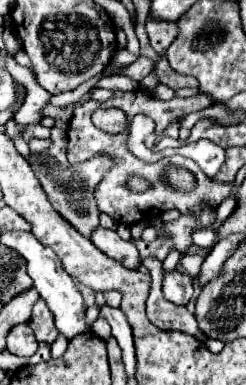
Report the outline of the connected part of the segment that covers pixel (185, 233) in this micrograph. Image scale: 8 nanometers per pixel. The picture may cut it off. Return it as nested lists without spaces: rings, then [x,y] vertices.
[[[208,205],[208,207],[204,207],[204,211],[200,215],[180,215],[176,221],[164,223],[162,235],[156,241],[144,243],[140,239],[134,243],[136,243],[142,259],[148,255],[156,255],[156,259],[164,261],[168,257],[170,249],[184,255],[192,247],[192,233],[196,229],[208,229],[214,221],[216,221],[216,209],[212,205]]]

